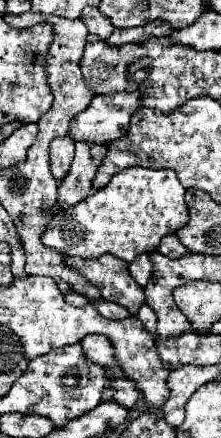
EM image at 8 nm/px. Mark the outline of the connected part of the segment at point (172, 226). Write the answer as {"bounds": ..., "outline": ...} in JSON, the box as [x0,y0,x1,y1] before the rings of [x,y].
{"bounds":[42,167,188,263],"outline":[[[126,167],[118,171],[106,187],[98,189],[76,207],[54,213],[42,233],[42,243],[66,255],[90,259],[112,253],[130,263],[136,259],[136,253],[154,251],[164,235],[184,227],[188,221],[184,193],[186,189],[172,169]]]}

